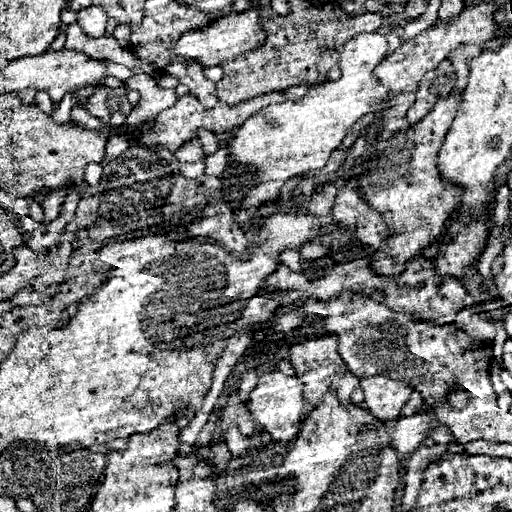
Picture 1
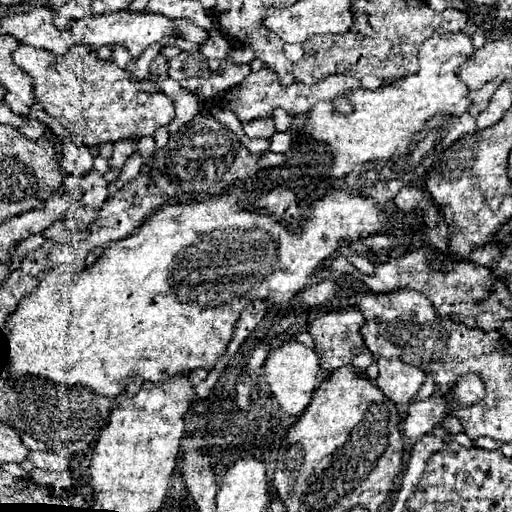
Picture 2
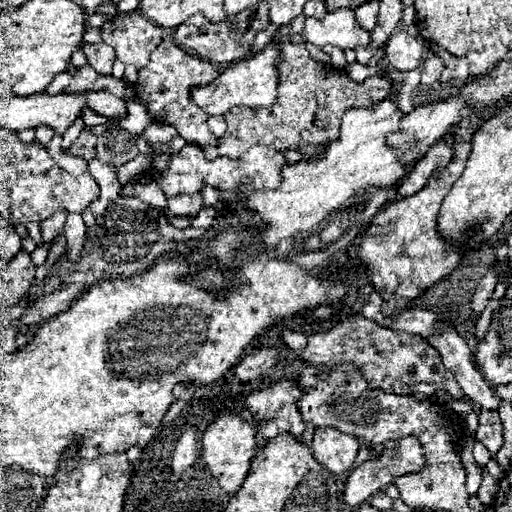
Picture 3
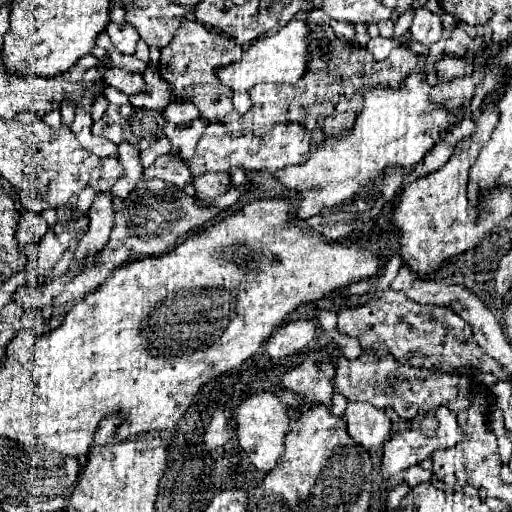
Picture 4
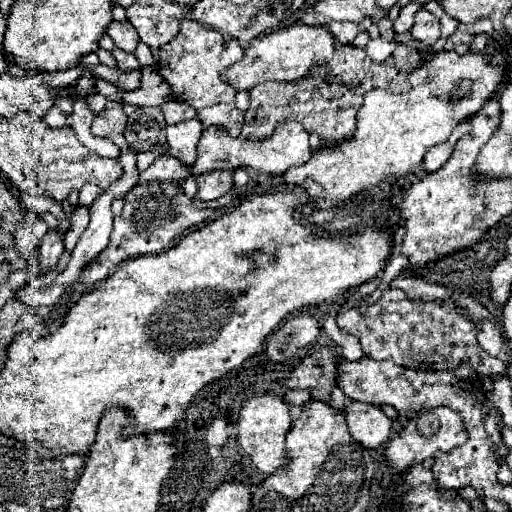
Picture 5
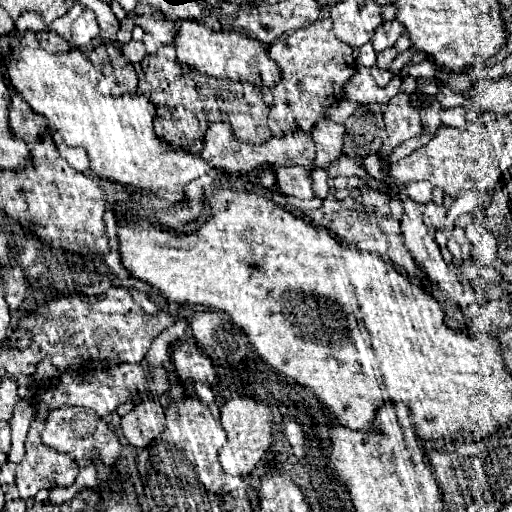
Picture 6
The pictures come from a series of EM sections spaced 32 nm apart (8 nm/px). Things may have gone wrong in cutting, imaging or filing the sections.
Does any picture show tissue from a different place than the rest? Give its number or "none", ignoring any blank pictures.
none

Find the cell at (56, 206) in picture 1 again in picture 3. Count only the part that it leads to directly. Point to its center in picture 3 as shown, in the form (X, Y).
(54, 227)

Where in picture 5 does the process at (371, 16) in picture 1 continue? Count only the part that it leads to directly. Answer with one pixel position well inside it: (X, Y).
(327, 101)

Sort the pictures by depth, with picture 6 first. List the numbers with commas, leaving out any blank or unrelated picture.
6, 5, 4, 3, 2, 1

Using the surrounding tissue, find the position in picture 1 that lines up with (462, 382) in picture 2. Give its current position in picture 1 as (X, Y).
(448, 390)

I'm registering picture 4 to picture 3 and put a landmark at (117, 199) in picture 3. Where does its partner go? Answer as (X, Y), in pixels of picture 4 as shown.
(143, 179)

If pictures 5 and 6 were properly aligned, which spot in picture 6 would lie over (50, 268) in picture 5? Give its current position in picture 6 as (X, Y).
(461, 268)

